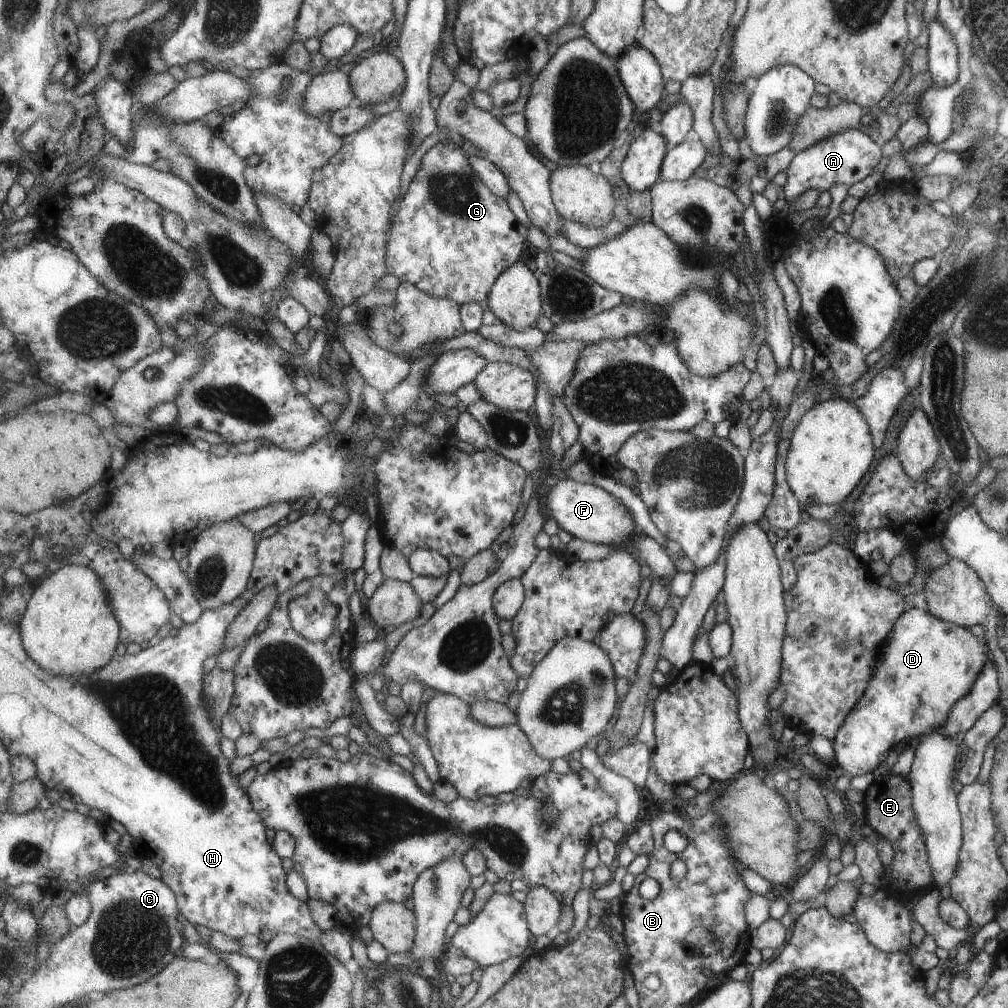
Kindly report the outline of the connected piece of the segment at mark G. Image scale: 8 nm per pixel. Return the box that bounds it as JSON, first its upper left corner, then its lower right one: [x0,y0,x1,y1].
[388,139,527,305]

